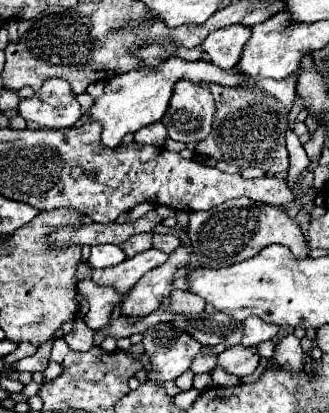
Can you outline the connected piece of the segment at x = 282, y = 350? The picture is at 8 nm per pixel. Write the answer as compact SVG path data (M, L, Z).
M288 335L284 339L278 341L276 345L276 355L272 357L276 363L280 363L280 367L284 371L290 373L298 373L304 367L304 351L300 347L300 341L294 335Z

